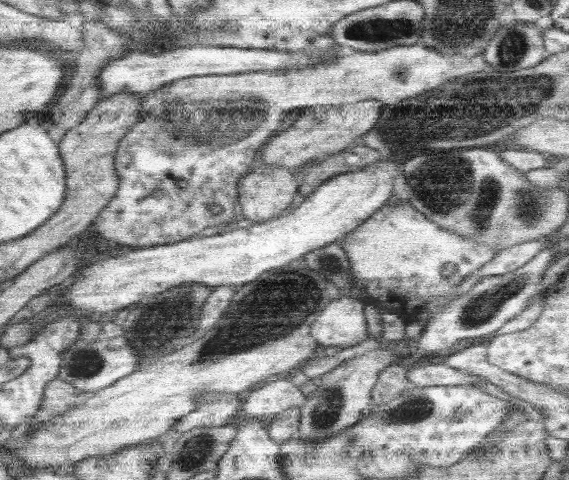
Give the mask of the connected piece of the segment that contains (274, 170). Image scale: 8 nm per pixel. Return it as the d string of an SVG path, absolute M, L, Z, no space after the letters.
M255 163L255 167L242 175L237 182L239 200L238 204L242 207L242 214L245 219L256 221L256 223L266 222L279 213L290 207L294 197L298 194L299 184L294 179L292 171L284 167L261 167Z

